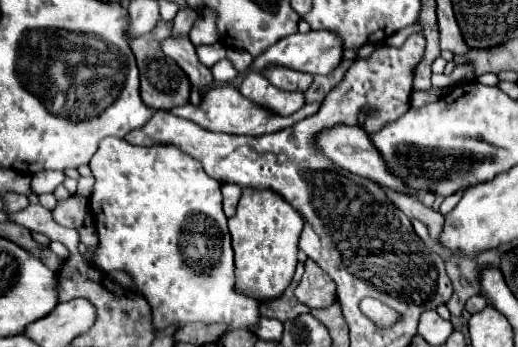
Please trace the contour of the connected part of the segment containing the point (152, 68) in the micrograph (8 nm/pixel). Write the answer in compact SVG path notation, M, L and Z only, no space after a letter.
M141 35L139 39L131 41L131 51L137 59L137 67L139 67L139 79L141 79L141 99L147 107L151 109L171 109L177 105L183 105L189 101L189 93L191 93L191 83L187 81L187 75L177 67L177 63L173 59L167 59L167 55L163 55L159 41L153 39L151 35Z

